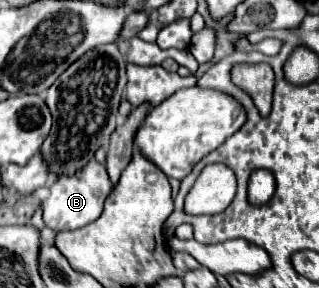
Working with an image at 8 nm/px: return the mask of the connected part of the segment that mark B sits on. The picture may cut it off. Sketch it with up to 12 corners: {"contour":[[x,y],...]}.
{"contour":[[104,165],[60,177],[44,223],[74,231],[102,215],[112,183]]}

